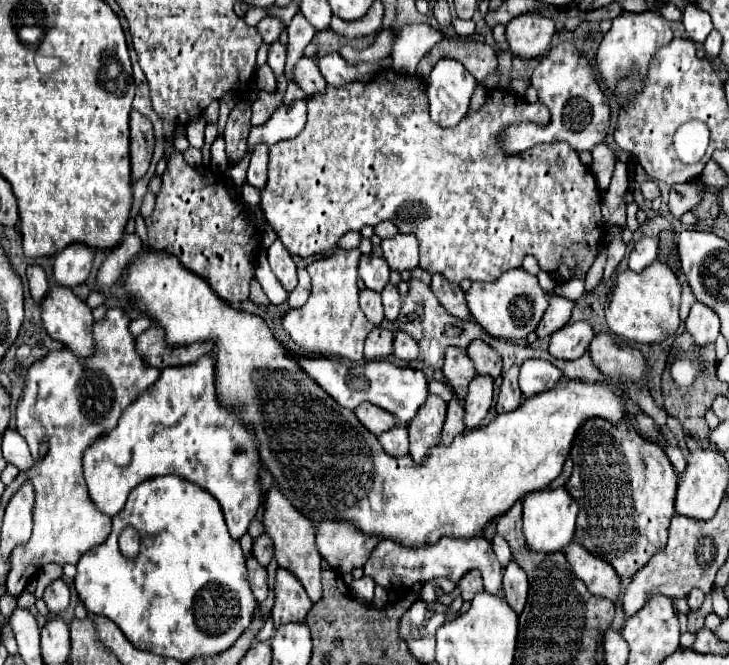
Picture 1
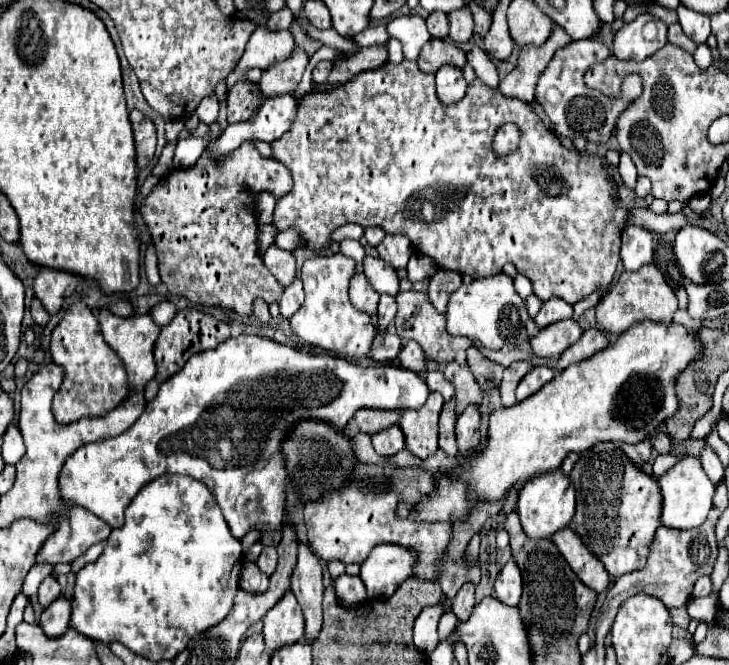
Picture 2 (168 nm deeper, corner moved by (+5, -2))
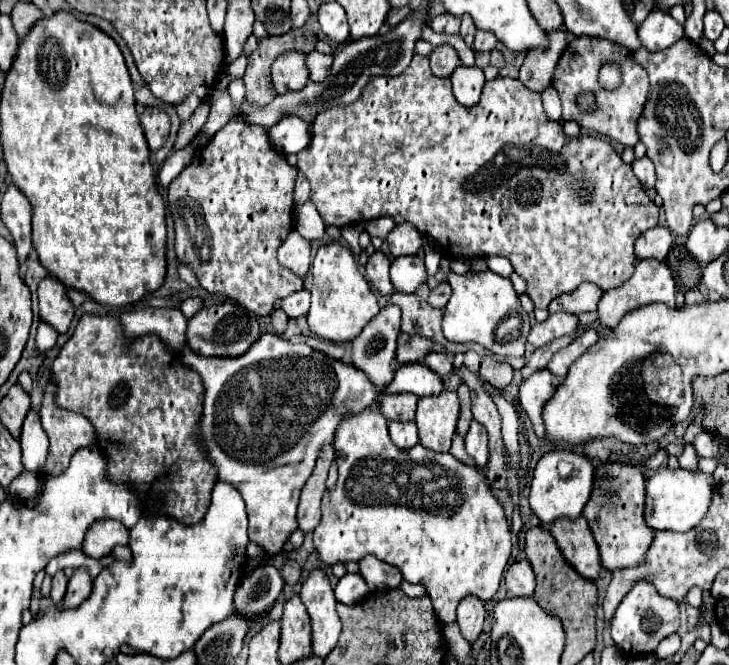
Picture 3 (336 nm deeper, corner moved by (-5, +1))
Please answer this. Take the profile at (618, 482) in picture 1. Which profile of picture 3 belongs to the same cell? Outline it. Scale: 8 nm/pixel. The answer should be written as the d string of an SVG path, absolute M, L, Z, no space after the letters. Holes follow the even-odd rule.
M598 463L594 491L584 507L588 525L594 533L602 567L608 571L634 567L644 561L644 555L652 543L654 531L644 521L644 485L646 479L642 471L626 463Z

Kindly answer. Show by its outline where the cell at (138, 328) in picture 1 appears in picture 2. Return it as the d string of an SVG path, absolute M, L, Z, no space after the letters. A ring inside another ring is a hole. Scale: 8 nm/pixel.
M168 300L156 304L156 306L150 310L150 316L154 318L154 322L158 322L158 326L166 326L166 322L170 322L174 314L176 314L176 308L174 308L174 304L168 302Z

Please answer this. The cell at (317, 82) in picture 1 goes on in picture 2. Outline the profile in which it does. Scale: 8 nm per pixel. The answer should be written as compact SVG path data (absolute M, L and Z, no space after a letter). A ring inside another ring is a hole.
M296 46L292 58L264 70L264 76L260 80L262 94L266 98L292 94L296 90L296 86L300 84L300 80L302 80L306 64L308 64L306 52L300 46Z

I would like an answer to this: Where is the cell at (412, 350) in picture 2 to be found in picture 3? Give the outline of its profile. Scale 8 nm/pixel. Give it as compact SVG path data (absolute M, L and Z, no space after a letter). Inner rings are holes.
M432 351L426 359L424 359L424 363L434 371L434 373L438 373L440 377L444 377L444 375L450 375L452 371L454 371L454 355L448 355L448 353L436 353L436 351Z

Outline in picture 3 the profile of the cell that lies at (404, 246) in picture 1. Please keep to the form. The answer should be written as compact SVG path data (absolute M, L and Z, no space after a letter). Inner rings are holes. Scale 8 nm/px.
M400 223L388 233L386 241L390 253L394 257L400 257L400 255L416 255L424 243L424 237L420 235L420 231L416 231L416 227L412 227L412 223Z

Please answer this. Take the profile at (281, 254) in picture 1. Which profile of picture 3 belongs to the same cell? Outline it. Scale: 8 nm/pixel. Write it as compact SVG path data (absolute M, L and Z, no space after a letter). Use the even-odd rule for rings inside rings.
M292 229L278 249L278 261L296 275L304 277L310 267L310 247L310 241L306 241L298 231Z

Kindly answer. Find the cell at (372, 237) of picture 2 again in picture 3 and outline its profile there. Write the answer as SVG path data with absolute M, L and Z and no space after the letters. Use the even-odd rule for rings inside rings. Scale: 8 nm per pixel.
M380 217L380 219L374 219L374 221L368 221L364 225L364 231L370 235L370 237L382 237L386 239L386 235L394 229L394 219L388 219L388 217Z

